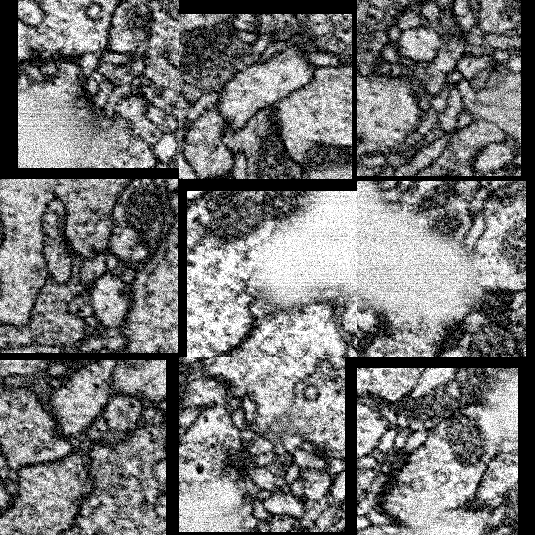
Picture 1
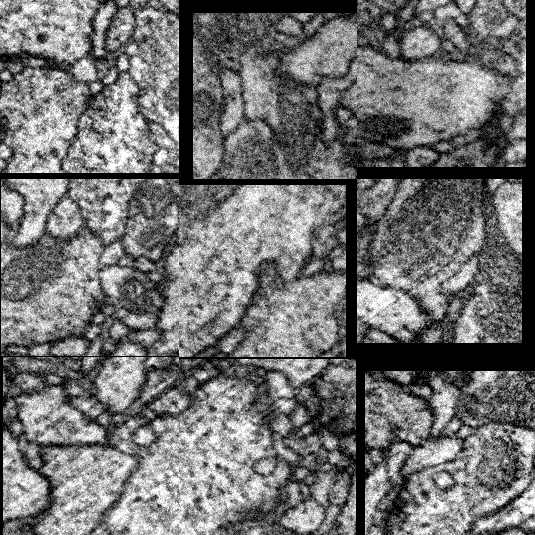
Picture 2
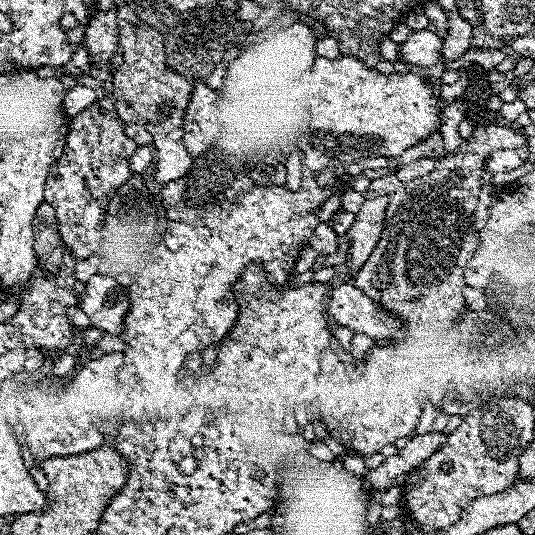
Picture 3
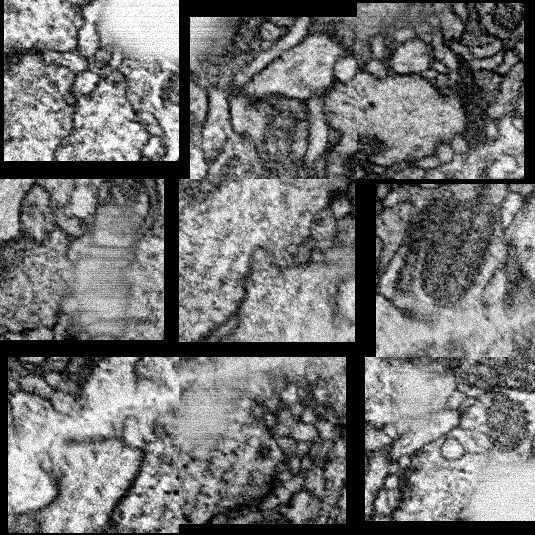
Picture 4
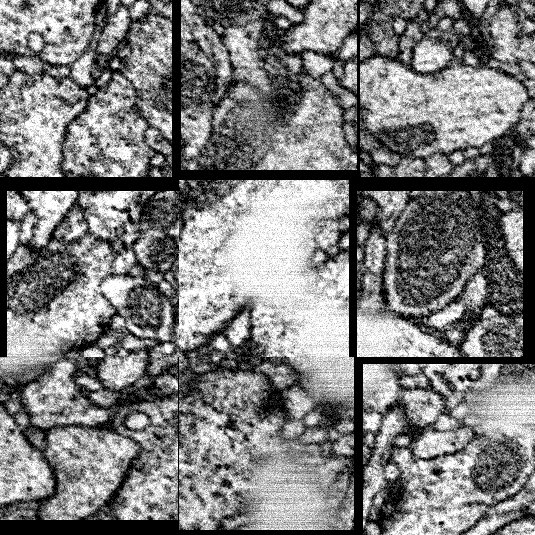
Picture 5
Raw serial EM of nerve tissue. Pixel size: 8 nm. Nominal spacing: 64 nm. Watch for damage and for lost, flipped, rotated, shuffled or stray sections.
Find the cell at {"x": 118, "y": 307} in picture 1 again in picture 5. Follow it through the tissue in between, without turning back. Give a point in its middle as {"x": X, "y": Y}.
{"x": 149, "y": 314}

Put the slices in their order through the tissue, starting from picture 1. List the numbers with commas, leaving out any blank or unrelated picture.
1, 3, 4, 2, 5

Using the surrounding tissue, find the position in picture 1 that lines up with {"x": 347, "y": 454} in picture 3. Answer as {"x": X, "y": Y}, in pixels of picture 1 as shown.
{"x": 323, "y": 451}

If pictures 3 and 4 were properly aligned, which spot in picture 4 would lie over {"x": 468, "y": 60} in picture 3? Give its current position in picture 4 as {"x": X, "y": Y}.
{"x": 459, "y": 66}

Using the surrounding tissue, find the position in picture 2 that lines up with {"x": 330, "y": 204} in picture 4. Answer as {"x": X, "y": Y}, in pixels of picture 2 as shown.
{"x": 331, "y": 222}

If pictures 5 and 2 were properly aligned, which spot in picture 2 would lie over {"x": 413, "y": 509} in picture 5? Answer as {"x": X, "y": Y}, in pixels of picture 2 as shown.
{"x": 416, "y": 516}

